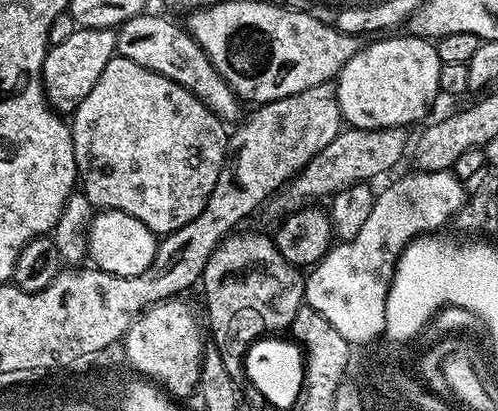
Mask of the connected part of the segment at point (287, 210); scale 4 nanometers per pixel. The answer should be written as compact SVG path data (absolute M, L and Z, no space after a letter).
M400 126L375 130L343 129L336 136L336 140L332 140L332 144L324 148L324 152L316 152L309 164L265 203L264 210L275 220L281 220L287 214L293 214L294 211L318 200L314 198L326 200L340 190L349 190L352 186L369 183L372 176L399 165L398 161L406 154L406 134L407 131Z

